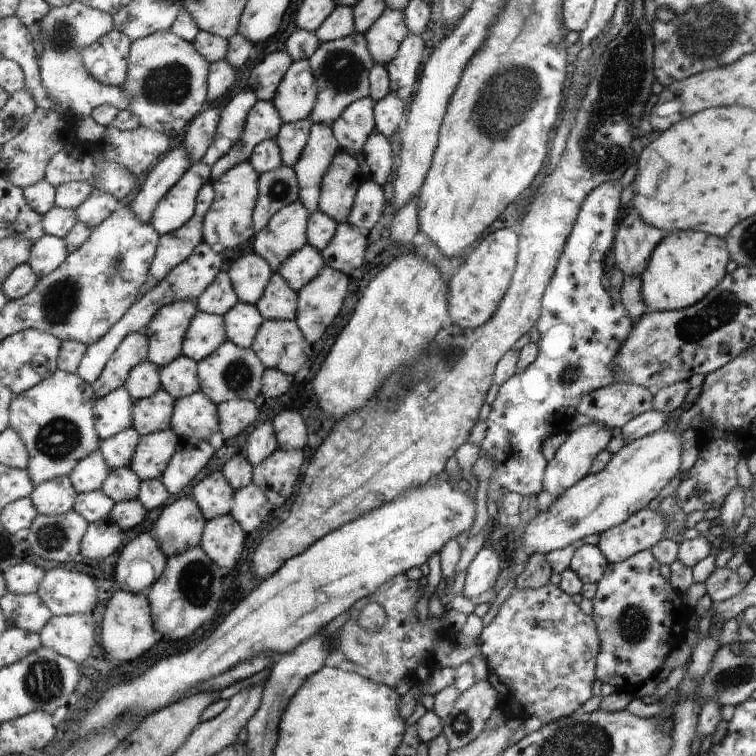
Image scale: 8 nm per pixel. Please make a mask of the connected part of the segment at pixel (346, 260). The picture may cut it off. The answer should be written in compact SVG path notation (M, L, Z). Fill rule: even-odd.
M351 223L338 224L338 231L334 240L330 242L321 254L323 261L332 268L345 274L360 268L364 262L364 250L366 250L366 238L360 234L358 227Z

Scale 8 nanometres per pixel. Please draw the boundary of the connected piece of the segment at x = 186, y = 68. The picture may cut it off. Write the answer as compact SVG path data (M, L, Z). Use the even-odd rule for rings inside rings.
M158 31L146 38L137 40L131 48L129 77L124 88L133 96L130 110L140 118L141 124L160 131L166 136L180 137L180 132L188 122L195 120L194 116L206 102L206 76L209 76L208 61L195 49L193 43L180 38L170 31Z

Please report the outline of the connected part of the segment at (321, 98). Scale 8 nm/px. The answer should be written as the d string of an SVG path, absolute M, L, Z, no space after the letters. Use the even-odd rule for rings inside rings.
M352 33L335 41L321 42L307 58L318 86L318 102L310 116L312 123L331 127L346 112L352 102L360 101L370 94L370 74L374 68L366 34Z

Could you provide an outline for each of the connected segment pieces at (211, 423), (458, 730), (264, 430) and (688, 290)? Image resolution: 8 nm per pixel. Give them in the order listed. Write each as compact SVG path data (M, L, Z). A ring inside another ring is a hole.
M200 390L176 399L170 428L182 438L209 442L219 430L218 406Z
M488 681L476 682L459 694L450 714L442 719L442 733L450 749L465 748L485 730L492 711L500 704L497 697Z
M265 421L256 430L250 432L243 454L255 468L278 448L279 441L278 436L275 434L274 424L273 422Z
M692 230L667 232L640 276L649 310L678 311L699 304L725 278L728 260L726 242L721 237Z

